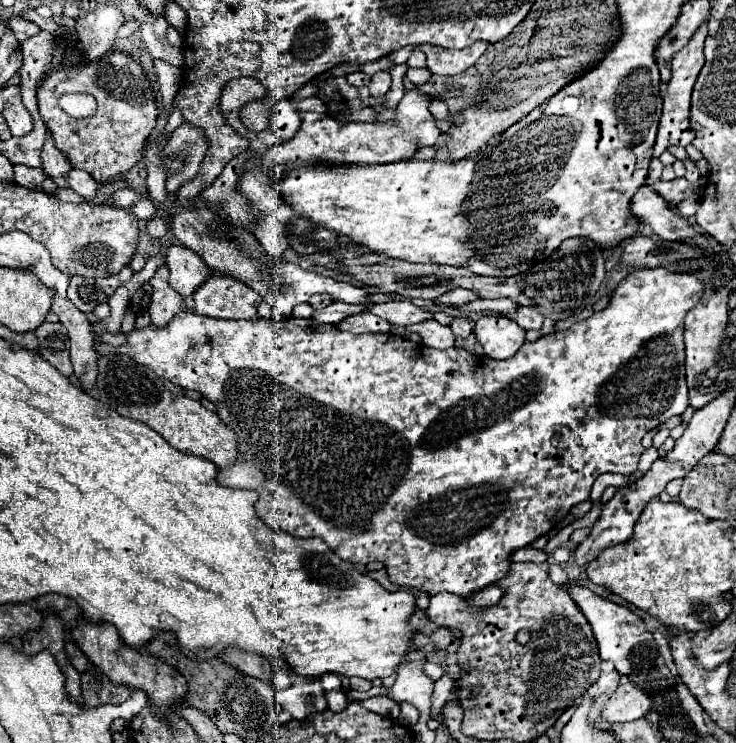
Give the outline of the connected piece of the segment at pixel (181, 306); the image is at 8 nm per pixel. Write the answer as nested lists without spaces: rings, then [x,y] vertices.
[[[166,265],[156,269],[156,275],[152,277],[150,285],[152,285],[152,295],[150,295],[150,305],[146,311],[150,313],[154,327],[168,325],[178,313],[188,309],[184,299],[174,289],[170,289]]]

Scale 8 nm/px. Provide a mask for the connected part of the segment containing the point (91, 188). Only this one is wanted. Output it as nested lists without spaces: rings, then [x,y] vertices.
[[[72,169],[68,175],[68,185],[82,195],[86,201],[92,201],[96,191],[98,191],[98,183],[94,181],[94,177],[90,177],[90,173],[80,171],[80,169]]]

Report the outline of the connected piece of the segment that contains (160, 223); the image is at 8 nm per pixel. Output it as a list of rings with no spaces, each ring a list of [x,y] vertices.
[[[156,217],[156,219],[150,219],[150,221],[148,221],[146,231],[148,231],[148,235],[150,235],[152,239],[158,241],[158,239],[162,239],[162,237],[166,235],[168,227],[166,227],[166,221],[164,221],[162,217]]]

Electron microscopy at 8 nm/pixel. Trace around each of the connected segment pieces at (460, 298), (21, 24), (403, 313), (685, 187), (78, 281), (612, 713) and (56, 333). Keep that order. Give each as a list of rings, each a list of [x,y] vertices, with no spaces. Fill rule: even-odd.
[[[456,289],[456,291],[452,291],[452,293],[442,295],[438,301],[448,303],[448,305],[464,305],[464,303],[474,301],[474,299],[478,299],[478,297],[476,297],[472,291],[466,291],[466,289]]]
[[[10,17],[8,19],[8,27],[12,27],[12,33],[14,33],[14,37],[20,41],[20,43],[24,43],[28,37],[34,37],[40,29],[38,29],[38,25],[32,25],[30,21],[24,21],[22,17]]]
[[[408,299],[390,301],[390,303],[382,303],[382,305],[370,305],[368,309],[374,315],[386,319],[388,323],[396,323],[396,325],[414,325],[414,323],[422,323],[422,321],[434,319],[434,315],[430,311],[424,311],[424,309],[416,307]]]
[[[672,179],[672,181],[656,181],[656,183],[650,183],[650,187],[662,195],[670,205],[678,205],[682,199],[694,195],[694,193],[700,193],[702,189],[696,189],[690,181],[686,179]]]
[[[74,277],[68,287],[68,297],[74,297],[74,303],[80,311],[92,311],[98,303],[108,301],[98,285],[92,285],[90,277]]]
[[[624,683],[606,701],[606,705],[602,709],[602,717],[610,725],[626,723],[626,721],[636,721],[636,719],[644,717],[650,711],[650,705],[652,705],[650,695],[646,695],[634,683]]]
[[[42,323],[36,329],[36,337],[38,337],[38,351],[40,355],[54,365],[62,375],[70,377],[72,375],[72,363],[70,363],[70,341],[68,341],[68,333],[64,329],[62,323]]]

